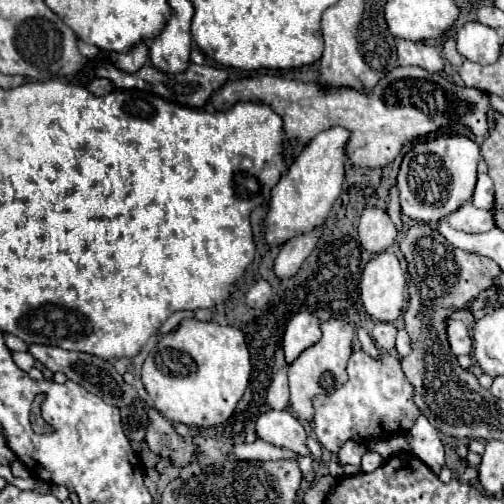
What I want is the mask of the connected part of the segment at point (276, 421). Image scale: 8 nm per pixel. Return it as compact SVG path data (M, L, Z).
M266 410L260 414L256 420L256 434L268 444L294 450L294 454L300 456L310 456L306 448L306 432L298 418L288 410Z

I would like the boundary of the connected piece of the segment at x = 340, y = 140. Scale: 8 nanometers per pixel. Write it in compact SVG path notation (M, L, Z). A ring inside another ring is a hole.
M332 126L320 134L316 134L308 146L302 150L302 154L296 158L296 162L288 168L288 172L280 178L280 182L274 186L270 204L268 204L268 216L266 216L266 230L264 240L274 246L282 244L298 232L308 232L310 228L324 224L328 218L334 200L340 196L342 182L344 182L344 160L346 160L346 146L350 140L350 130L342 126Z

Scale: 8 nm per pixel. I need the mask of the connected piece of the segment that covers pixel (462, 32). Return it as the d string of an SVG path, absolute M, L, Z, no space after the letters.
M480 22L464 24L456 34L458 52L476 64L492 64L500 58L502 44L494 28Z

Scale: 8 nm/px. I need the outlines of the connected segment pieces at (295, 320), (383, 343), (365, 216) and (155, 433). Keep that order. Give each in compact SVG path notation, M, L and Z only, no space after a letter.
M308 310L294 314L284 332L284 356L286 362L294 362L294 354L302 354L306 348L314 346L322 338L320 320Z
M378 322L372 330L372 338L380 350L392 352L394 350L394 340L396 340L396 326L388 322Z
M366 206L360 216L358 224L358 238L360 246L370 254L376 256L384 250L388 250L396 240L396 228L390 222L384 208L378 206Z
M150 408L150 416L154 416L154 420L150 420L150 428L146 434L146 442L150 450L162 458L170 458L178 466L190 464L194 460L196 448L184 442L182 436L174 432L172 424L168 424L156 410Z

